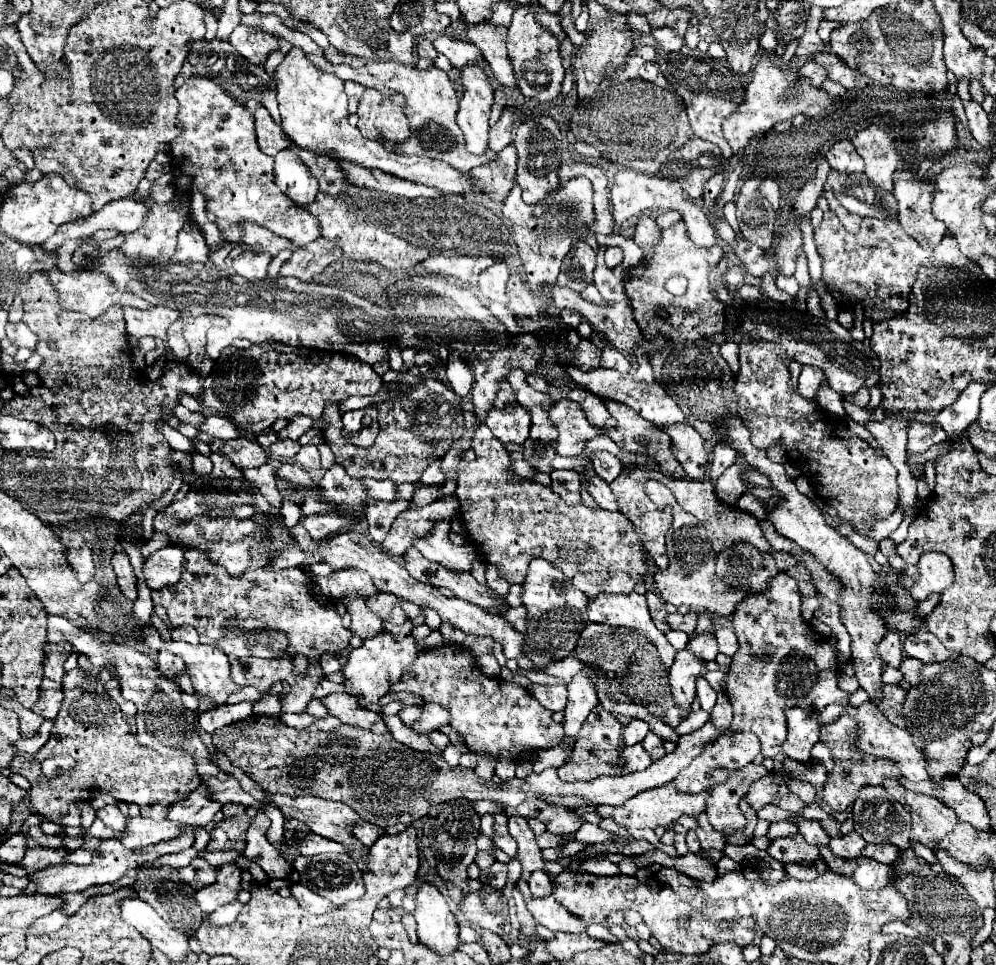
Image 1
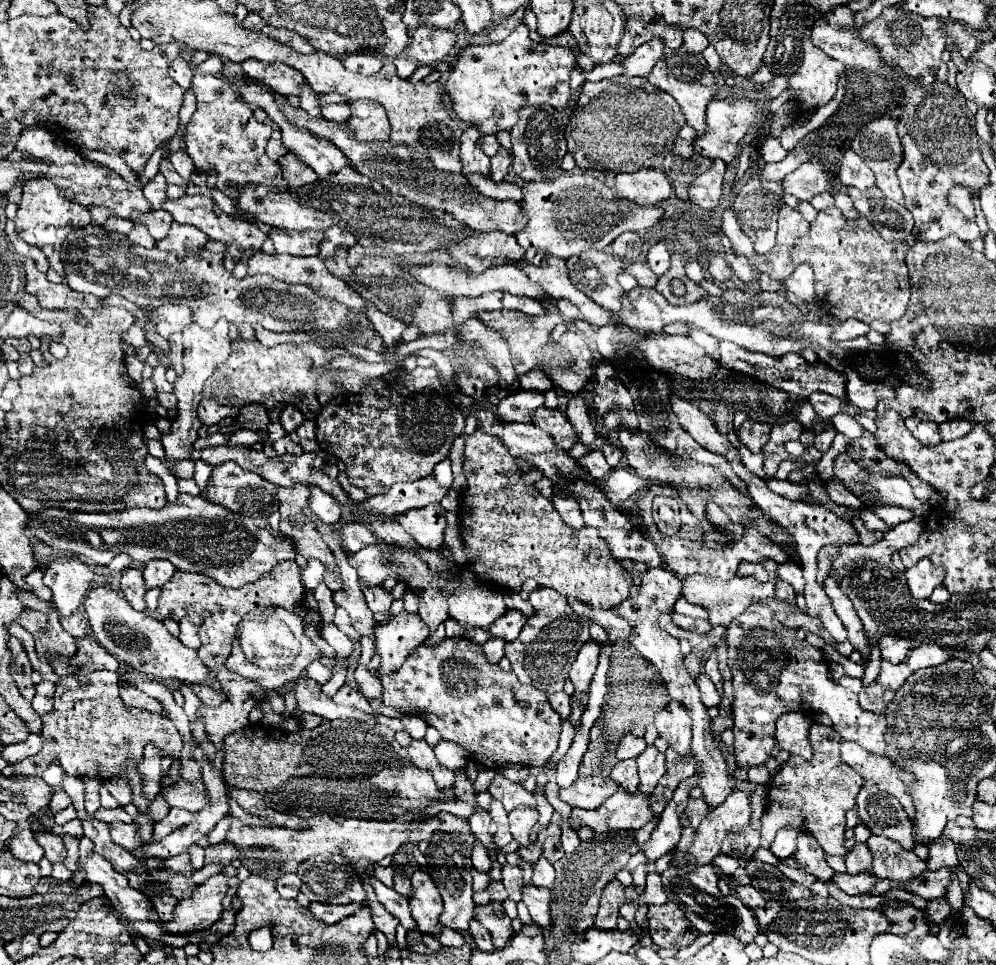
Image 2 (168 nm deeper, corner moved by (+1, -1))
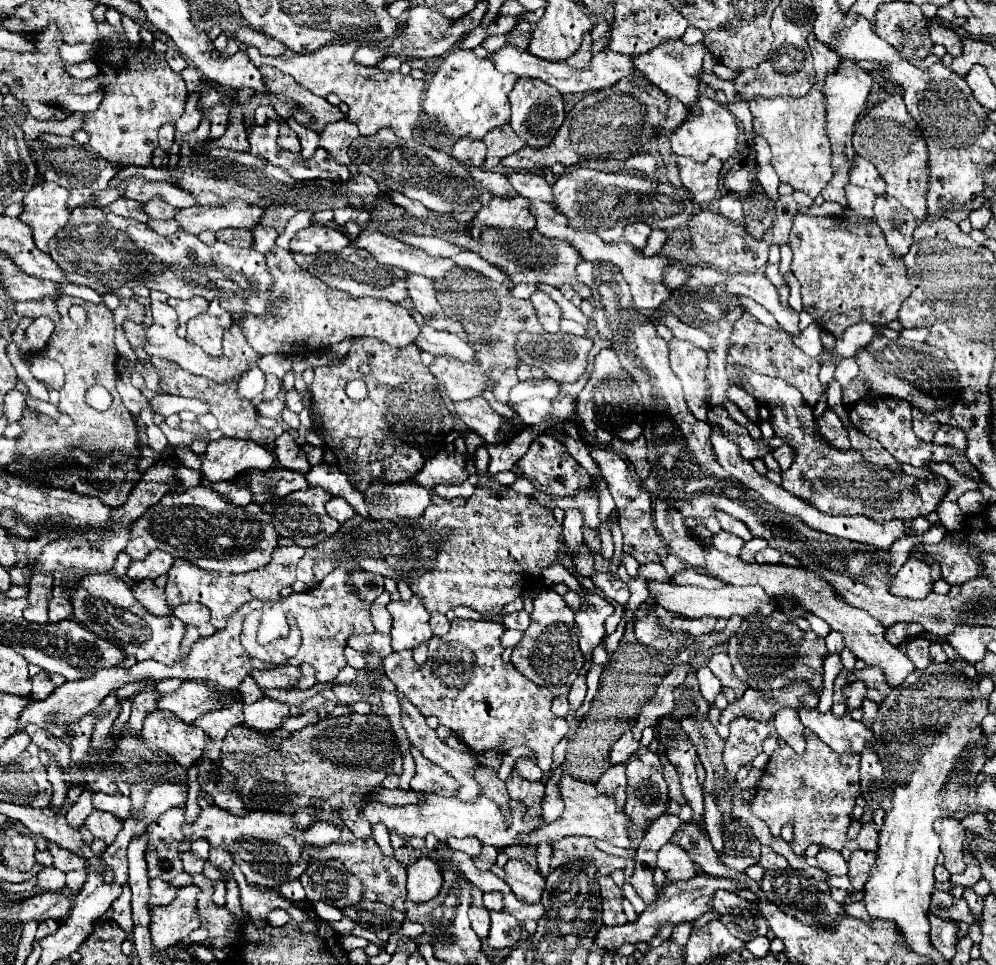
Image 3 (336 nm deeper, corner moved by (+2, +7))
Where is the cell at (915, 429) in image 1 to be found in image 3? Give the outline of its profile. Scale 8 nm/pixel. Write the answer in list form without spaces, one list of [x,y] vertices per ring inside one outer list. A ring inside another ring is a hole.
[[[912,406],[912,428],[915,434],[925,442],[932,442],[935,431],[939,428],[939,422],[935,418],[934,413],[923,412],[921,408]]]

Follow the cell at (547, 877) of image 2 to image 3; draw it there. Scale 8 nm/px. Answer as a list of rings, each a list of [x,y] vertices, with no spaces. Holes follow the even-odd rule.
[[[541,843],[536,849],[537,866],[539,866],[539,874],[541,876],[547,876],[551,872],[550,860],[551,860],[552,848],[547,843]]]

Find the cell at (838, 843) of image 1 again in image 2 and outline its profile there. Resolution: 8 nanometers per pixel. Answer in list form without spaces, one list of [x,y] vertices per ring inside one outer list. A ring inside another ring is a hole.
[[[856,844],[854,850],[844,858],[846,866],[848,866],[848,874],[860,874],[860,872],[872,872],[872,856],[870,850],[866,848],[866,844]]]

